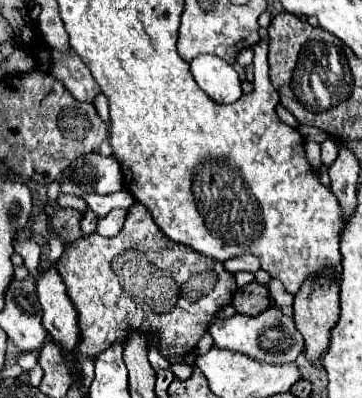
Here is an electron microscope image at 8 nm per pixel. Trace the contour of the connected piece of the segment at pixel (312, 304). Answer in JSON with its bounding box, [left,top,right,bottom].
[294,280,338,364]

